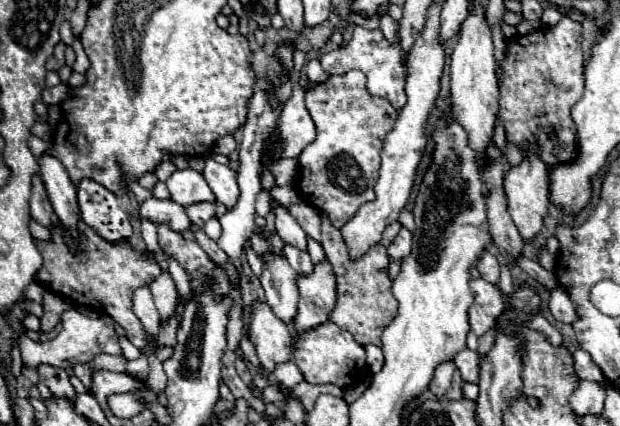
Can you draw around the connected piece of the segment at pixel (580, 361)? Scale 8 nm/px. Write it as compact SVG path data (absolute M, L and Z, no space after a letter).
M577 350L573 352L573 360L575 360L575 374L581 380L603 380L601 370L597 370L597 364L593 362L593 358L589 358L589 354L585 354L585 350Z

